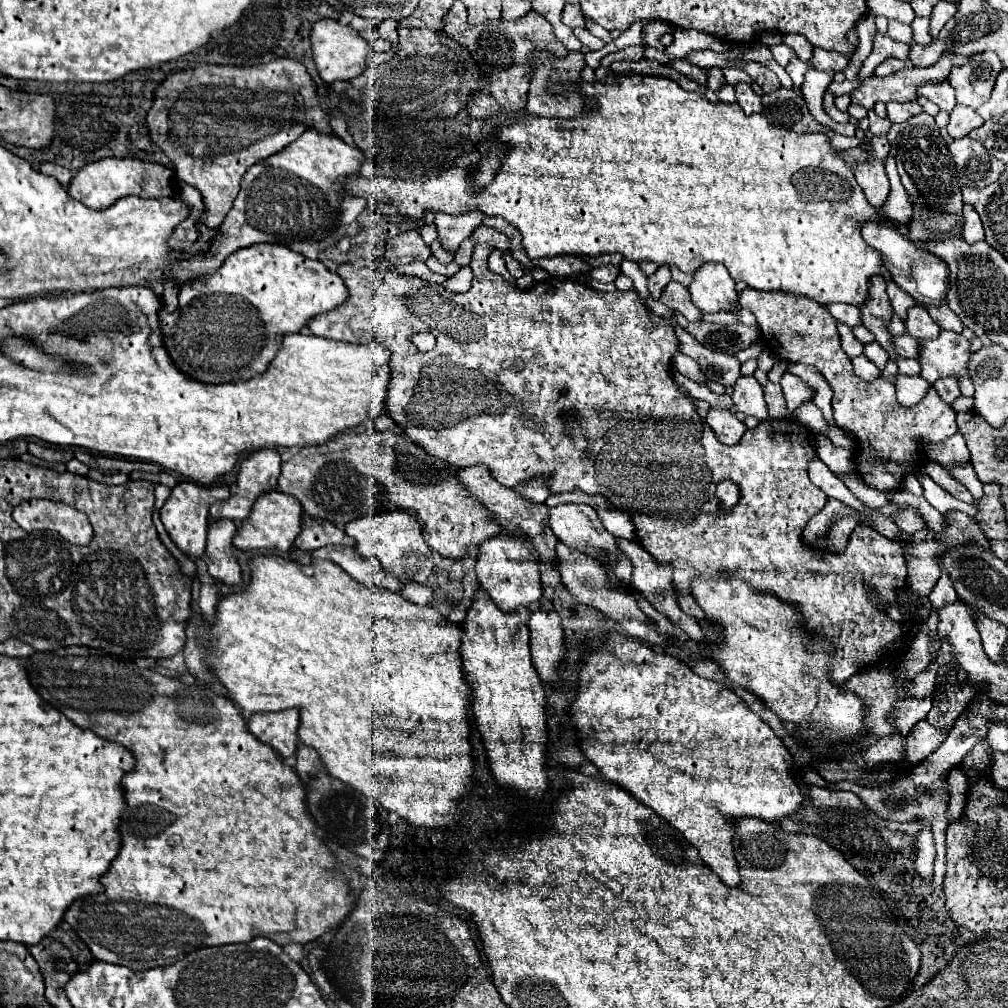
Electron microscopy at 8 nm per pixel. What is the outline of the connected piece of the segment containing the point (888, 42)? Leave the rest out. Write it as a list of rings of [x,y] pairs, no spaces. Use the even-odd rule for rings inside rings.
[[[875,32],[875,36],[873,36],[873,50],[871,50],[869,58],[865,60],[865,64],[863,64],[863,68],[861,68],[861,72],[859,72],[857,78],[861,78],[861,80],[869,78],[869,76],[873,74],[873,70],[875,70],[883,60],[887,60],[887,58],[891,58],[891,56],[901,58],[901,60],[907,60],[908,53],[909,46],[907,46],[907,44],[897,42],[897,40],[889,38],[887,34]]]

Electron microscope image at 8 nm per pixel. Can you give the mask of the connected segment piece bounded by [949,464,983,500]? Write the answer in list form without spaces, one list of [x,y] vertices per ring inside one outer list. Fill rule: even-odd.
[[[953,464],[953,468],[949,470],[949,474],[957,482],[961,482],[973,494],[975,500],[981,500],[981,496],[983,496],[983,484],[973,474],[973,466],[971,464]]]

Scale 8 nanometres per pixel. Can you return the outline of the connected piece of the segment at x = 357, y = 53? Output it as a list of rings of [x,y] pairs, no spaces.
[[[321,18],[313,24],[311,50],[317,72],[327,84],[333,84],[337,80],[353,80],[355,76],[361,76],[367,68],[367,56],[371,54],[371,46],[361,38],[359,32],[355,32],[351,26],[339,24],[333,18]]]

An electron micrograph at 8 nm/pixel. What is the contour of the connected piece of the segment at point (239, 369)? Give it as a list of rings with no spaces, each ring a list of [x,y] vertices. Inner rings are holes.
[[[253,244],[225,258],[223,266],[213,274],[193,278],[181,288],[174,280],[167,280],[161,295],[159,318],[165,348],[171,360],[175,360],[175,366],[199,382],[221,384],[249,380],[265,372],[281,348],[283,334],[301,332],[301,328],[307,326],[309,318],[341,306],[347,296],[347,288],[339,274],[329,272],[319,260],[309,260],[303,254],[297,254],[281,244]]]

